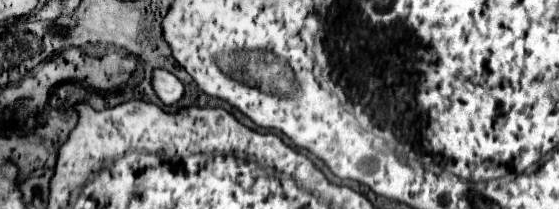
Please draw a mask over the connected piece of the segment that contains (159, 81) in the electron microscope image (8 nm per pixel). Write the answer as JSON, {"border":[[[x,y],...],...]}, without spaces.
{"border":[[[164,69],[154,71],[152,87],[164,105],[176,105],[184,97],[184,85],[180,83],[180,79]]]}

